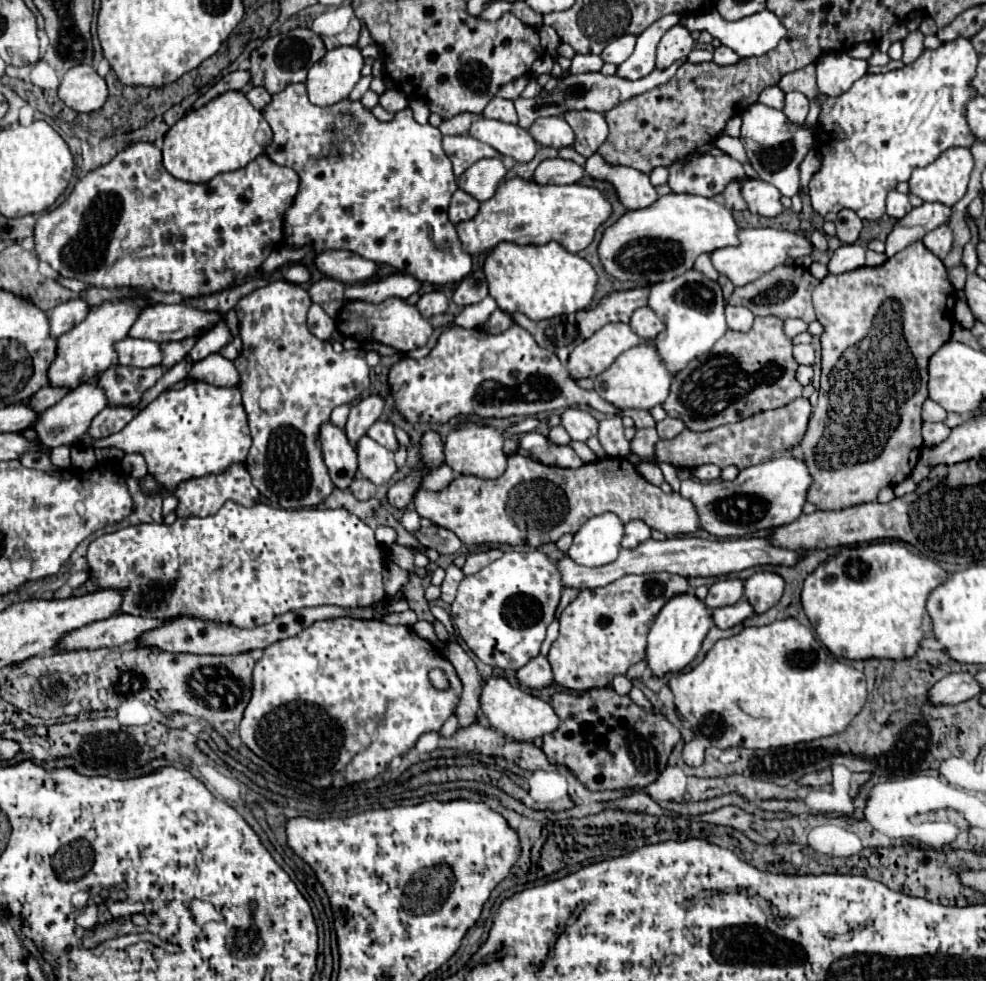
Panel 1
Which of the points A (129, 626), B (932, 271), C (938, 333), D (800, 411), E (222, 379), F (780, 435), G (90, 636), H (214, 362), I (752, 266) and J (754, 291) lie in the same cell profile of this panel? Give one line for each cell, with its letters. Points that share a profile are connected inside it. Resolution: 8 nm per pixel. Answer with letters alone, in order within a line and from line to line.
A G
B C
D F
E H
I
J

